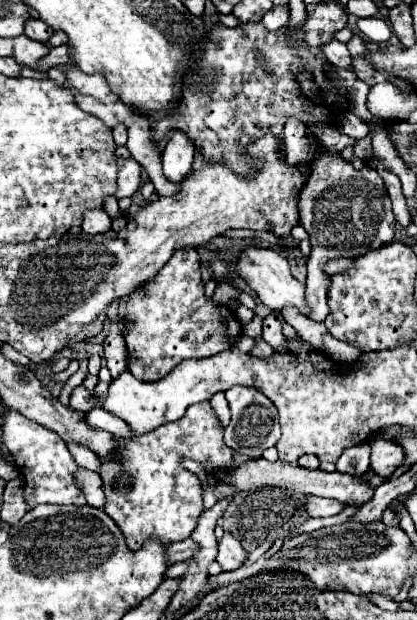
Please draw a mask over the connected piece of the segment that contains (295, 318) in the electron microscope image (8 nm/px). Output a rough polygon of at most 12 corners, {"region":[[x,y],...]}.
{"region":[[292,307],[282,309],[286,323],[314,349],[326,353],[324,323],[310,321]]}

